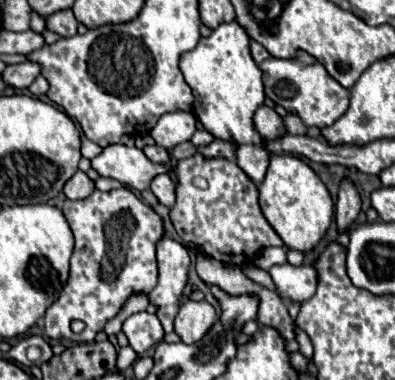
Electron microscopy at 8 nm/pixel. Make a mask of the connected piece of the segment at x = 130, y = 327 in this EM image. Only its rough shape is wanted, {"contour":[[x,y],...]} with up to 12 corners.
{"contour":[[156,314],[126,318],[122,332],[140,356],[164,338]]}

